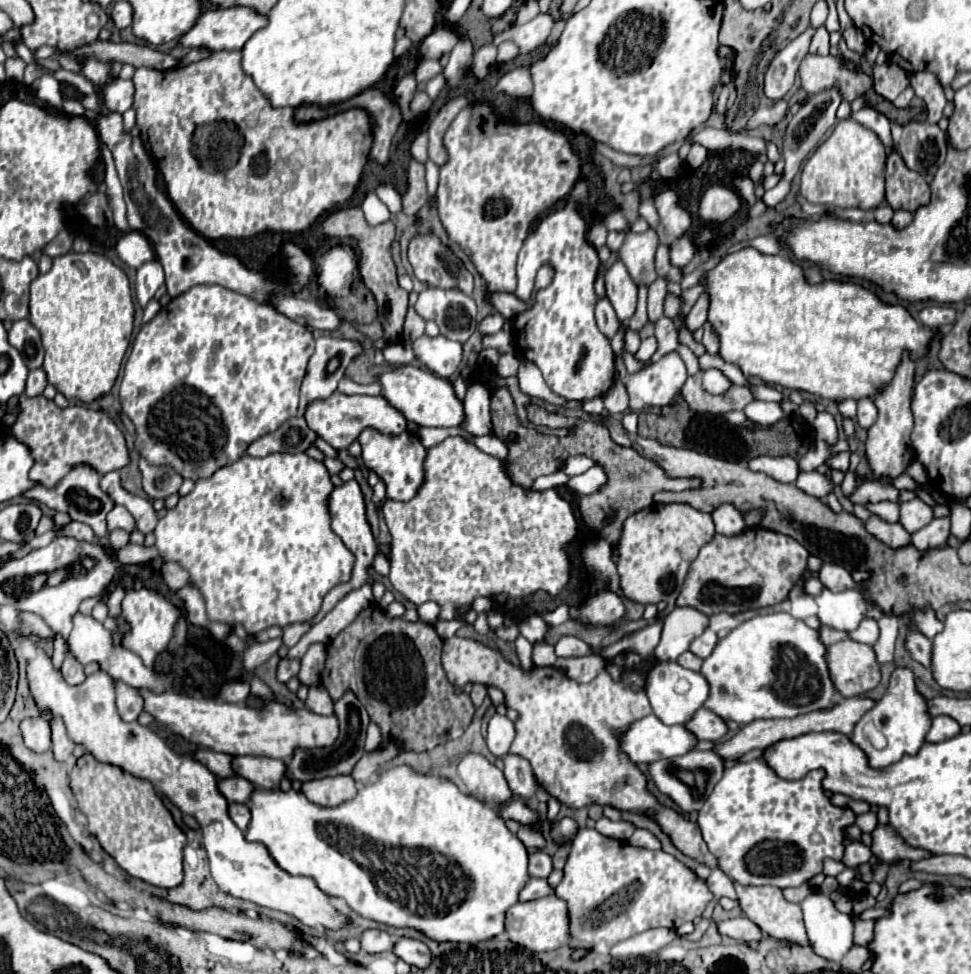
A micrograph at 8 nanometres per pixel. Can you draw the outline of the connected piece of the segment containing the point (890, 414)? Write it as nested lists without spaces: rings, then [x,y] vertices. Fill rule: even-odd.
[[[908,352],[902,354],[902,360],[896,368],[896,374],[888,386],[872,394],[872,400],[878,408],[876,422],[867,430],[865,442],[865,457],[876,476],[886,476],[886,484],[894,480],[902,470],[914,460],[914,450],[910,450],[910,432],[912,432],[912,412],[910,412],[910,400],[912,400],[912,388],[914,388],[914,368],[916,362],[908,356]]]

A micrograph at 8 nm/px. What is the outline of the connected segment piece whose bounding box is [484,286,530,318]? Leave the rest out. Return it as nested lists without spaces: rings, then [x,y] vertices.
[[[484,286],[484,294],[486,294],[486,298],[490,300],[490,304],[494,306],[494,310],[500,312],[502,316],[506,316],[506,318],[514,318],[518,312],[522,312],[522,310],[526,310],[526,308],[530,306],[530,304],[520,302],[514,294],[490,292],[486,286]]]

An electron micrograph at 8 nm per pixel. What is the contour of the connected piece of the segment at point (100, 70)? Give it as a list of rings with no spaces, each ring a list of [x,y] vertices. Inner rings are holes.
[[[90,58],[90,60],[82,62],[82,66],[84,66],[84,72],[82,72],[82,74],[84,74],[88,80],[92,80],[94,84],[110,82],[110,76],[108,76],[108,64]]]

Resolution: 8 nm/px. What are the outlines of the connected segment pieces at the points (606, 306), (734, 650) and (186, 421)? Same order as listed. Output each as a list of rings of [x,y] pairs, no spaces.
[[[608,298],[598,300],[598,328],[606,338],[612,338],[618,330],[618,318],[614,314],[614,308]]]
[[[788,612],[758,614],[742,622],[718,642],[716,652],[704,660],[700,674],[710,684],[710,696],[704,706],[720,718],[744,726],[760,718],[794,718],[814,710],[834,708],[836,688],[826,664],[826,646],[820,642],[818,630],[812,630],[802,620],[794,620]]]
[[[216,284],[190,288],[142,326],[124,364],[120,404],[136,426],[136,452],[154,466],[170,466],[182,478],[208,478],[218,468],[242,458],[254,440],[296,416],[300,382],[312,352],[310,328],[278,314],[274,308]]]

